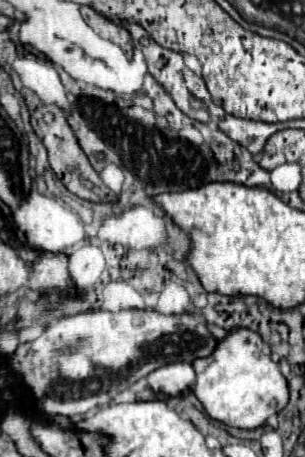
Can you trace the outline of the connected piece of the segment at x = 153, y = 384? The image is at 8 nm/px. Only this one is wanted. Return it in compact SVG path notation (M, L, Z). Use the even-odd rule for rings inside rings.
M174 362L148 374L148 384L154 392L162 392L166 396L180 396L186 388L192 388L196 384L196 372L192 364Z

